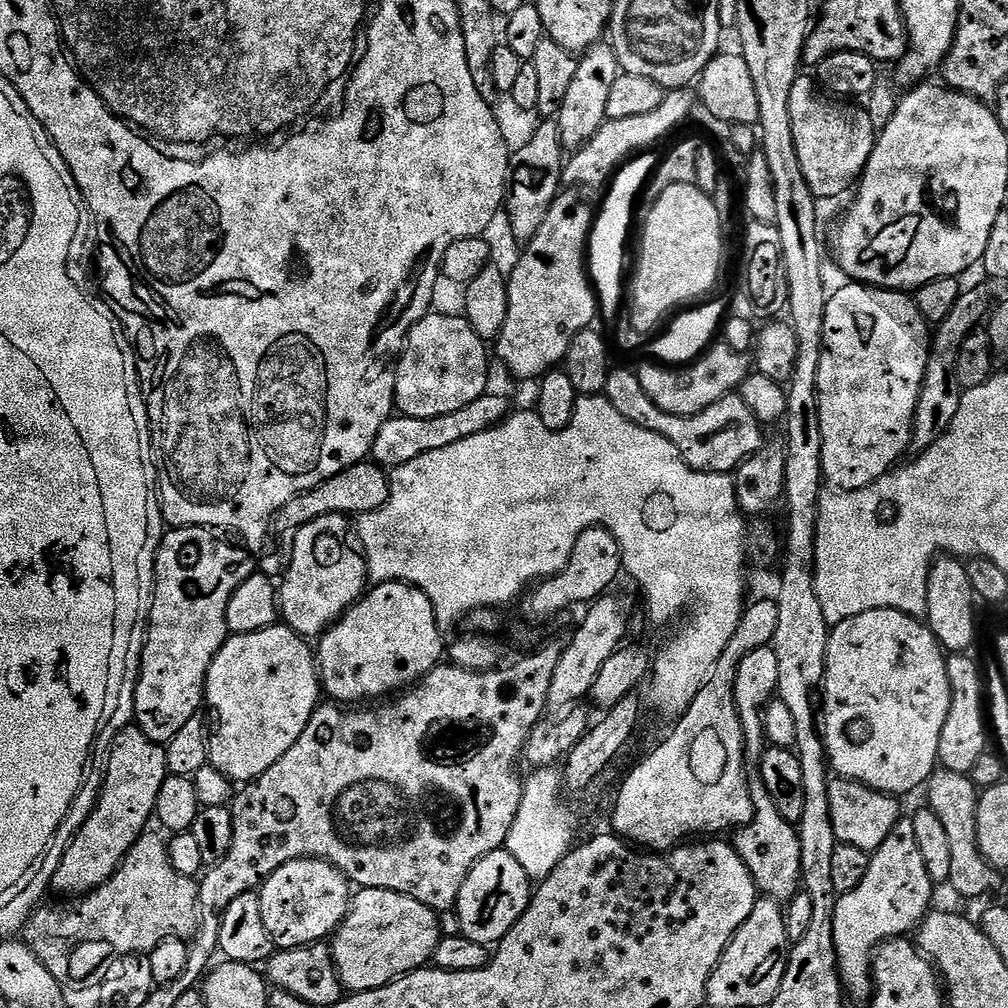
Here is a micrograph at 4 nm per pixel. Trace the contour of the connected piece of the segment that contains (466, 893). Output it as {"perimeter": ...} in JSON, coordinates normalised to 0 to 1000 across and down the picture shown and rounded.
{"perimeter":[[[497,843],[482,847],[468,860],[466,867],[462,867],[462,875],[458,875],[458,883],[452,892],[451,902],[458,928],[481,938],[495,938],[510,915],[518,911],[528,894],[529,884],[529,874],[505,845]]]}

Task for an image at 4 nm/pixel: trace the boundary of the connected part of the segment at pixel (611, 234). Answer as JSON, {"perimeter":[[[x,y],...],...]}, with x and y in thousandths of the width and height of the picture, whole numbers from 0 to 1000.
{"perimeter":[[[635,153],[624,158],[606,176],[603,195],[595,206],[595,214],[590,215],[585,231],[585,241],[581,251],[581,265],[585,271],[588,286],[597,313],[611,313],[611,306],[615,306],[615,242],[619,242],[619,226],[623,226],[623,202],[627,202],[627,194],[639,190],[639,182],[649,175],[649,163],[642,159],[642,154]]]}

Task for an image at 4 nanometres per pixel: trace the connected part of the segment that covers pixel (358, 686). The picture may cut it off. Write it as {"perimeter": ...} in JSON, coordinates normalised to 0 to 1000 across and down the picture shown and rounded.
{"perimeter":[[[387,575],[366,582],[316,632],[312,650],[320,689],[338,699],[353,700],[358,696],[372,695],[369,694],[372,690],[381,690],[389,686],[392,688],[420,675],[426,665],[438,658],[439,651],[437,650],[442,647],[441,628],[433,620],[428,606],[427,593],[406,579]]]}

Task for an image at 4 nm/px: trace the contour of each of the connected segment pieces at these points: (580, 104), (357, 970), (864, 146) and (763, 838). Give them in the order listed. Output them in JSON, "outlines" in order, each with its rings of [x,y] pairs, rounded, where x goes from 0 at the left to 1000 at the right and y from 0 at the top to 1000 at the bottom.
{"outlines":[[[[596,42],[587,45],[573,60],[573,70],[565,81],[565,89],[562,93],[562,101],[558,101],[555,111],[550,116],[550,122],[556,130],[556,145],[561,149],[576,147],[581,141],[593,133],[593,129],[603,118],[601,101],[605,97],[605,85],[609,85],[615,63],[607,53],[607,45]]],[[[358,881],[348,890],[345,905],[328,930],[327,939],[329,953],[333,955],[333,966],[337,969],[338,977],[346,985],[352,986],[378,980],[395,968],[401,968],[405,964],[412,964],[413,961],[422,959],[428,953],[437,932],[438,928],[436,908],[430,901],[425,901],[419,895],[403,887],[395,887],[391,883]]],[[[796,73],[784,91],[784,119],[792,159],[801,184],[811,197],[829,196],[848,184],[856,174],[862,155],[869,144],[870,124],[864,115],[849,105],[836,106],[813,93],[811,80]]],[[[754,773],[745,775],[744,785],[748,808],[744,816],[729,826],[728,840],[748,871],[751,882],[759,890],[781,895],[790,888],[794,875],[794,826],[776,808],[764,792]]]]}

